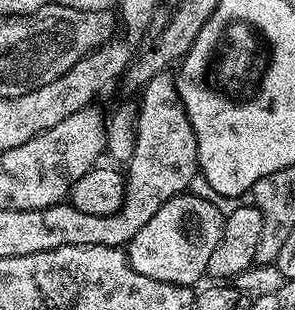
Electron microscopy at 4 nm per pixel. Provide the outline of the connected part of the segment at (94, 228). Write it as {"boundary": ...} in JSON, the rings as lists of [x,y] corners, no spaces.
{"boundary":[[[171,71],[154,74],[154,78],[150,78],[150,82],[144,85],[142,91],[139,93],[139,96],[139,112],[137,114],[137,144],[133,156],[129,158],[126,163],[124,201],[122,202],[122,206],[114,214],[106,214],[103,216],[102,214],[82,214],[76,207],[74,207],[73,204],[66,202],[66,246],[110,246],[111,248],[124,248],[131,242],[138,230],[142,229],[142,226],[146,225],[146,222],[150,221],[150,218],[153,218],[154,214],[157,214],[158,210],[162,209],[162,206],[164,206],[170,198],[179,196],[181,193],[187,191],[191,187],[191,185],[189,185],[190,182],[193,178],[197,177],[199,171],[199,164],[197,162],[197,139],[194,138],[193,127],[190,126],[189,116],[185,112],[185,107],[181,105],[175,75],[173,75]]]}

